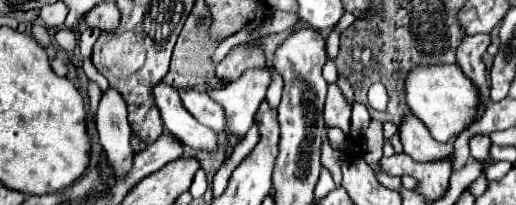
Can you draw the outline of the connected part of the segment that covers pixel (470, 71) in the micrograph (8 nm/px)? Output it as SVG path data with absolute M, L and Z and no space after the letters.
M479 34L479 36L465 36L457 50L457 64L461 66L461 70L465 72L465 76L469 76L469 80L475 84L477 94L479 94L479 108L475 114L475 120L479 120L485 114L485 108L489 104L489 86L487 86L487 66L483 64L483 54L487 50L487 46L491 44L489 36Z

